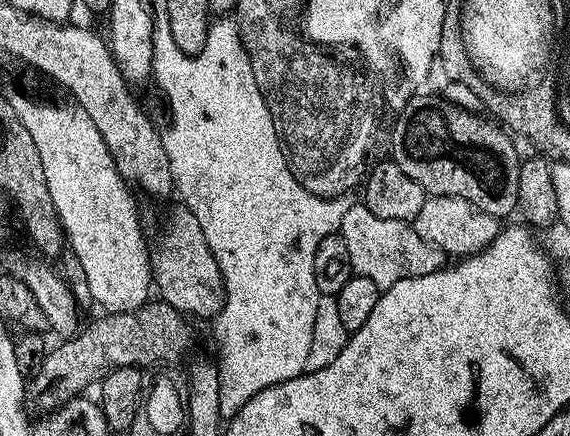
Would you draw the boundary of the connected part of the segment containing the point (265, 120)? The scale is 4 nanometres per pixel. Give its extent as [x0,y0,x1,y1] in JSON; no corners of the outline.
[152,17,348,420]

